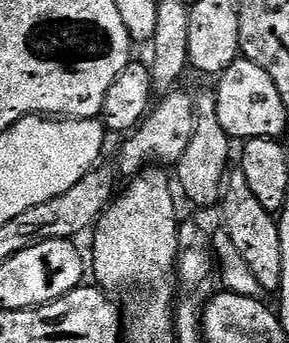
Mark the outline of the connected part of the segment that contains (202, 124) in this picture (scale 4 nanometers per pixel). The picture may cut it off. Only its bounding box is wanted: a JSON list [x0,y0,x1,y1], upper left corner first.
[177,95,233,209]

